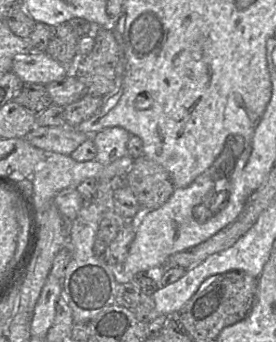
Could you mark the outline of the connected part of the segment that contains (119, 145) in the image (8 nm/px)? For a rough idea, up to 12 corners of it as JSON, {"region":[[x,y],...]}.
{"region":[[121,127],[92,136],[95,161],[108,165],[127,153],[131,134]]}

